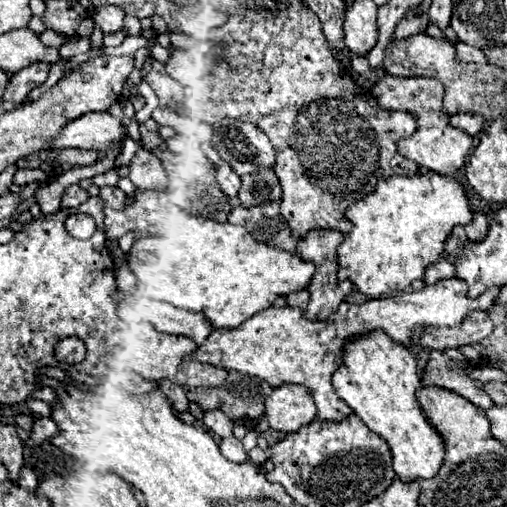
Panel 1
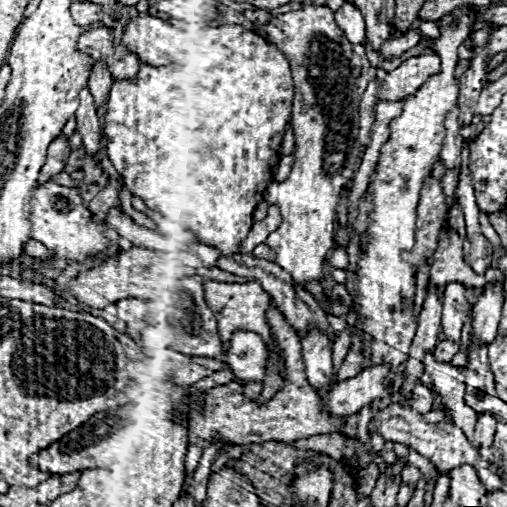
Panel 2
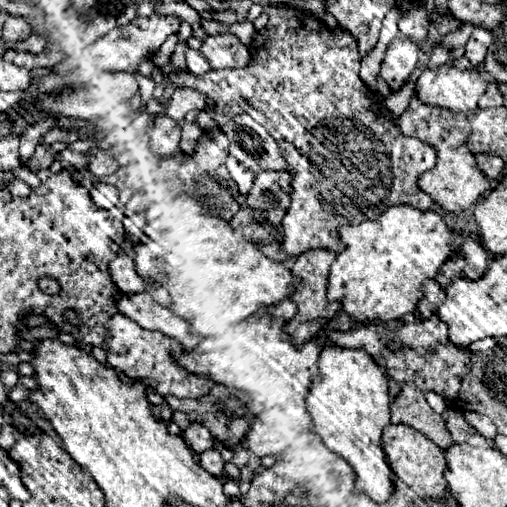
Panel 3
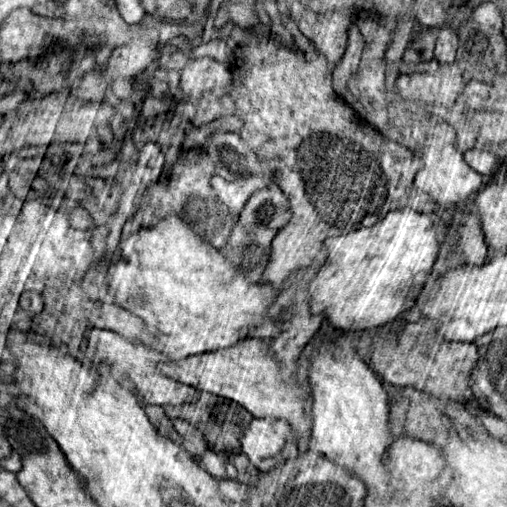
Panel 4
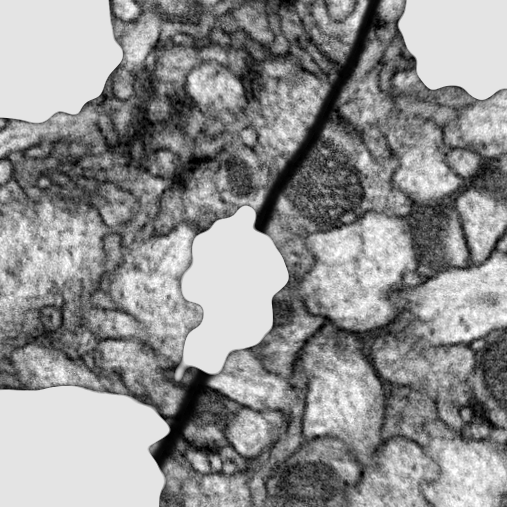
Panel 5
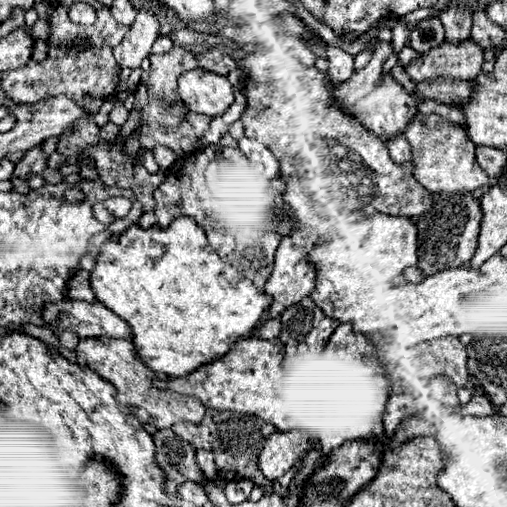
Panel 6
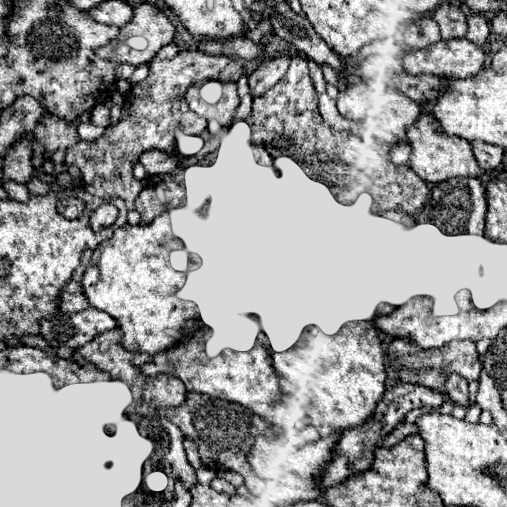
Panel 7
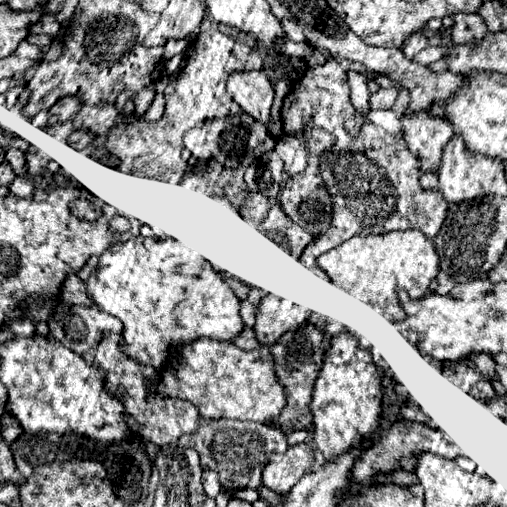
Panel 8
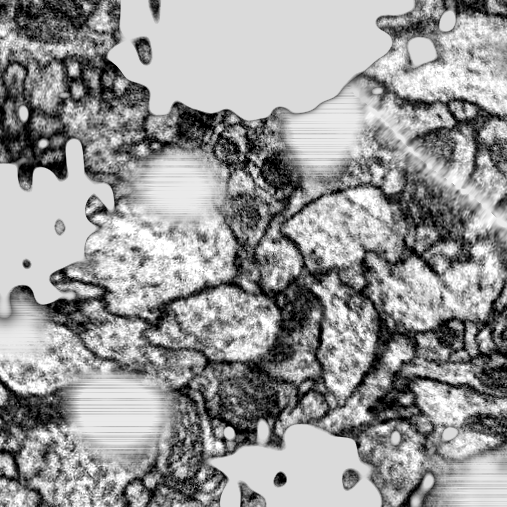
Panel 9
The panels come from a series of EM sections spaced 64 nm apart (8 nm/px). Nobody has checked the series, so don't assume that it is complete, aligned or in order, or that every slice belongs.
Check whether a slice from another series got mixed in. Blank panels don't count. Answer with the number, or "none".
2

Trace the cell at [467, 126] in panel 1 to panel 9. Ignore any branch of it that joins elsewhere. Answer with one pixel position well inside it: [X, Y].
[464, 113]

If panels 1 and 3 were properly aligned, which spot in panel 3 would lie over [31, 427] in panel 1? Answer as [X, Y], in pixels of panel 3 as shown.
[19, 386]

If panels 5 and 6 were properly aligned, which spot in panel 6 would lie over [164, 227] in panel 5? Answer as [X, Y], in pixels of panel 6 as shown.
[162, 223]

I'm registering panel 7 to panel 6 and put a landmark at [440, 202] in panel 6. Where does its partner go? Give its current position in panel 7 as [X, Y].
[440, 194]

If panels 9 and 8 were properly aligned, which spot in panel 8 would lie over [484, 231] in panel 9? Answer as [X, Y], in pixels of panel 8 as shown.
[503, 277]

